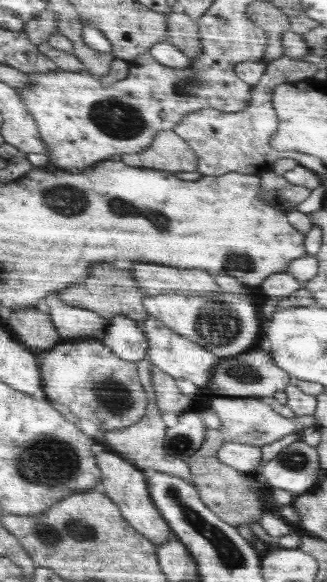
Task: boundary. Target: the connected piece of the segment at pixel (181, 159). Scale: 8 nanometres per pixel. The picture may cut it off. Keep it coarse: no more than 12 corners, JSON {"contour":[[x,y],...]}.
{"contour":[[162,131],[142,152],[120,155],[131,167],[195,172],[180,136]]}

